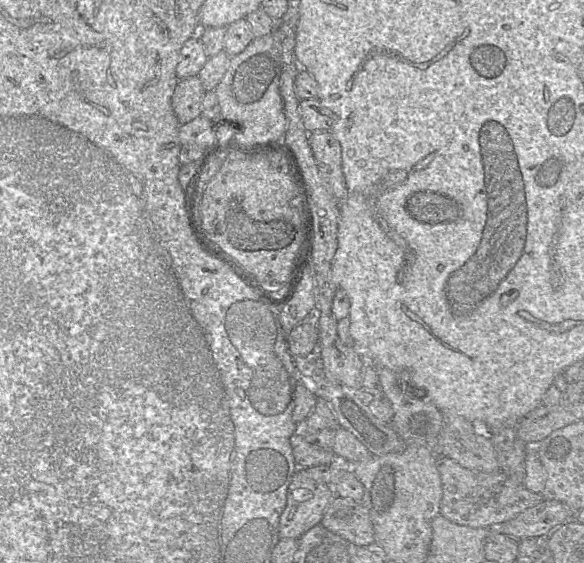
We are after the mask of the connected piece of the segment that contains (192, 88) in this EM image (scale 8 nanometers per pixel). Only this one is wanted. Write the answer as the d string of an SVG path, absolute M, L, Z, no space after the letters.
M198 76L179 80L171 102L180 125L185 125L201 115L205 93Z

